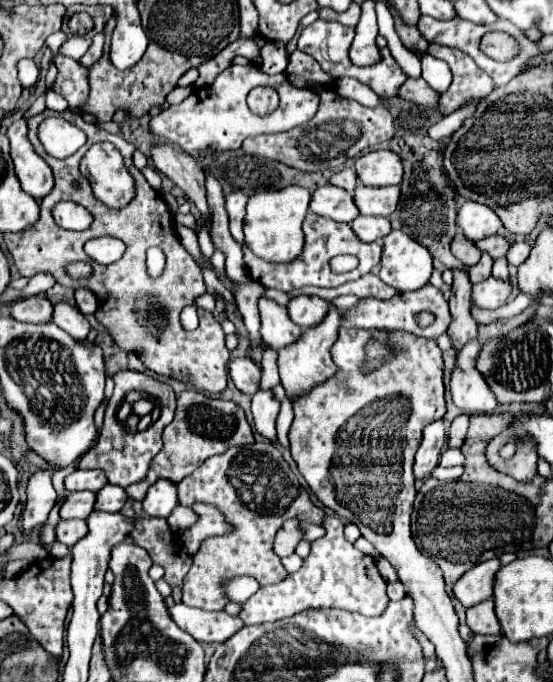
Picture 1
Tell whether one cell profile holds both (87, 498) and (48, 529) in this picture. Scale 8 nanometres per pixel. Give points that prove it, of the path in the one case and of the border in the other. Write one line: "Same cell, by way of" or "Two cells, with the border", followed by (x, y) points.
Two cells, with the border (61, 518), (59, 516), (59, 510), (64, 504), (64, 501), (66, 501), (66, 499), (68, 498), (68, 493)

